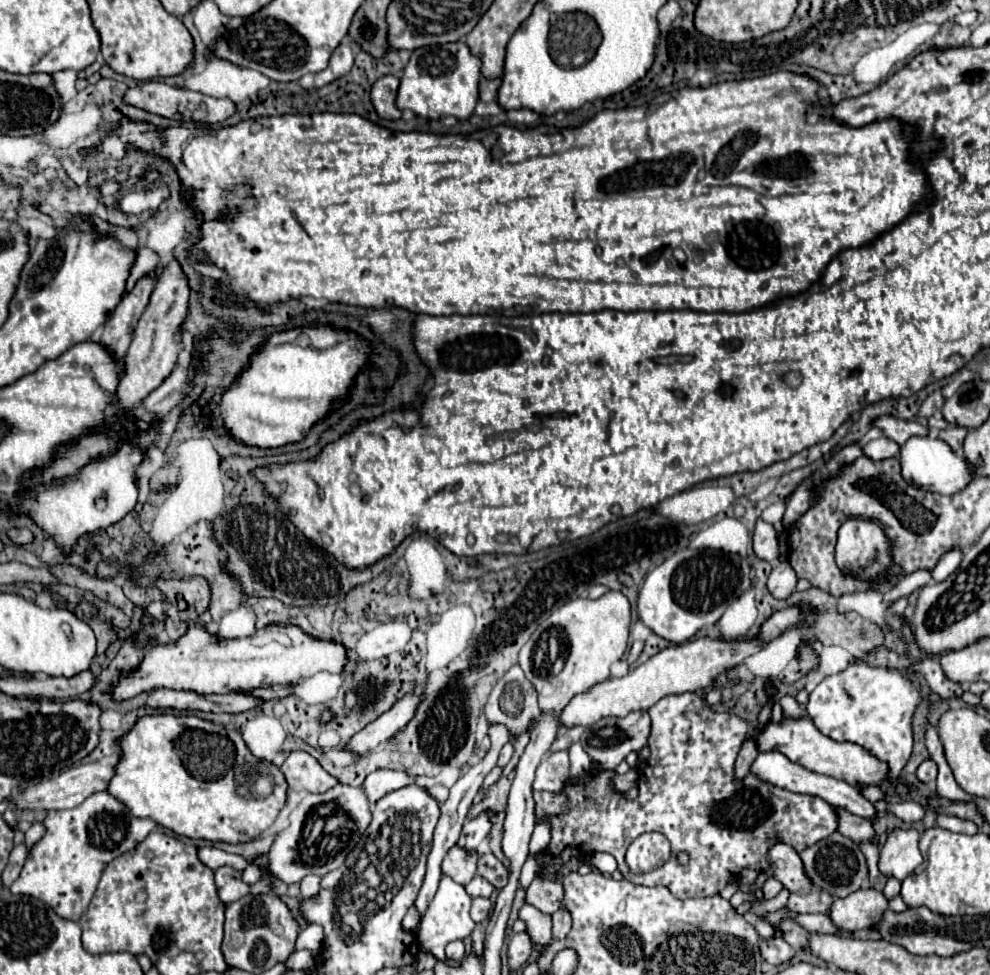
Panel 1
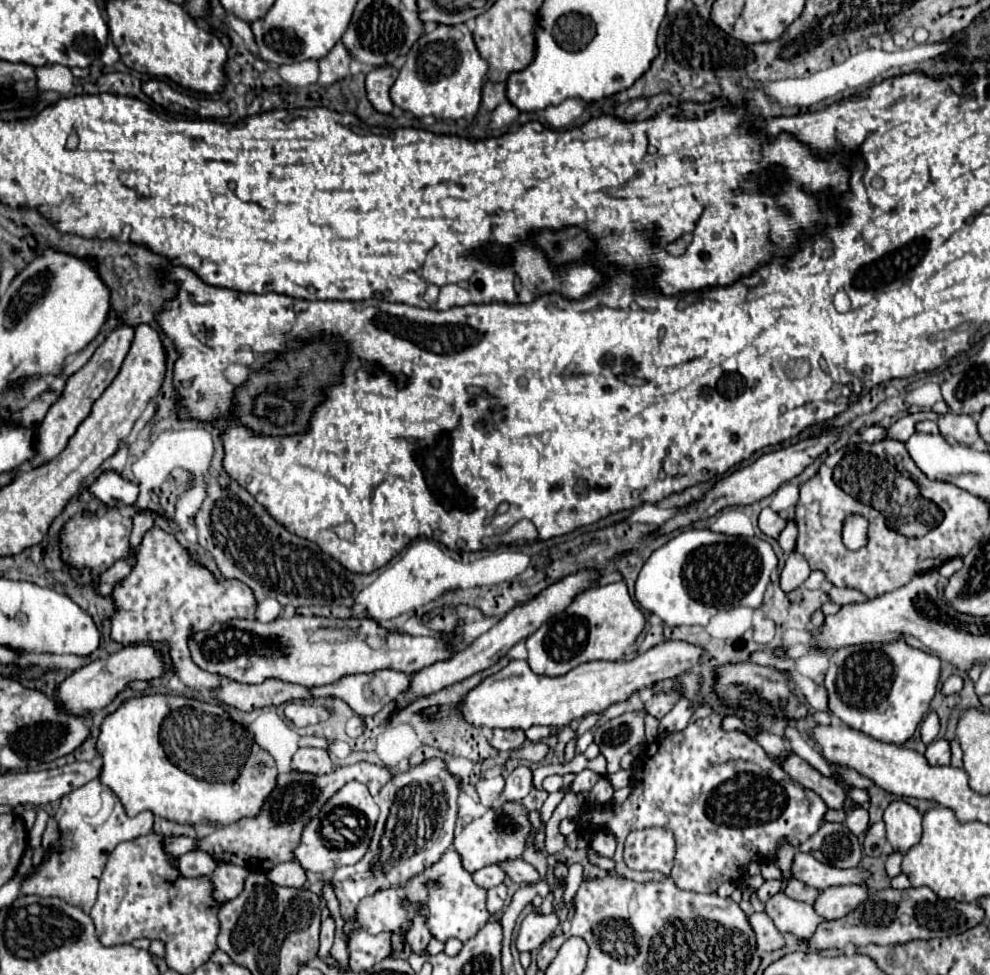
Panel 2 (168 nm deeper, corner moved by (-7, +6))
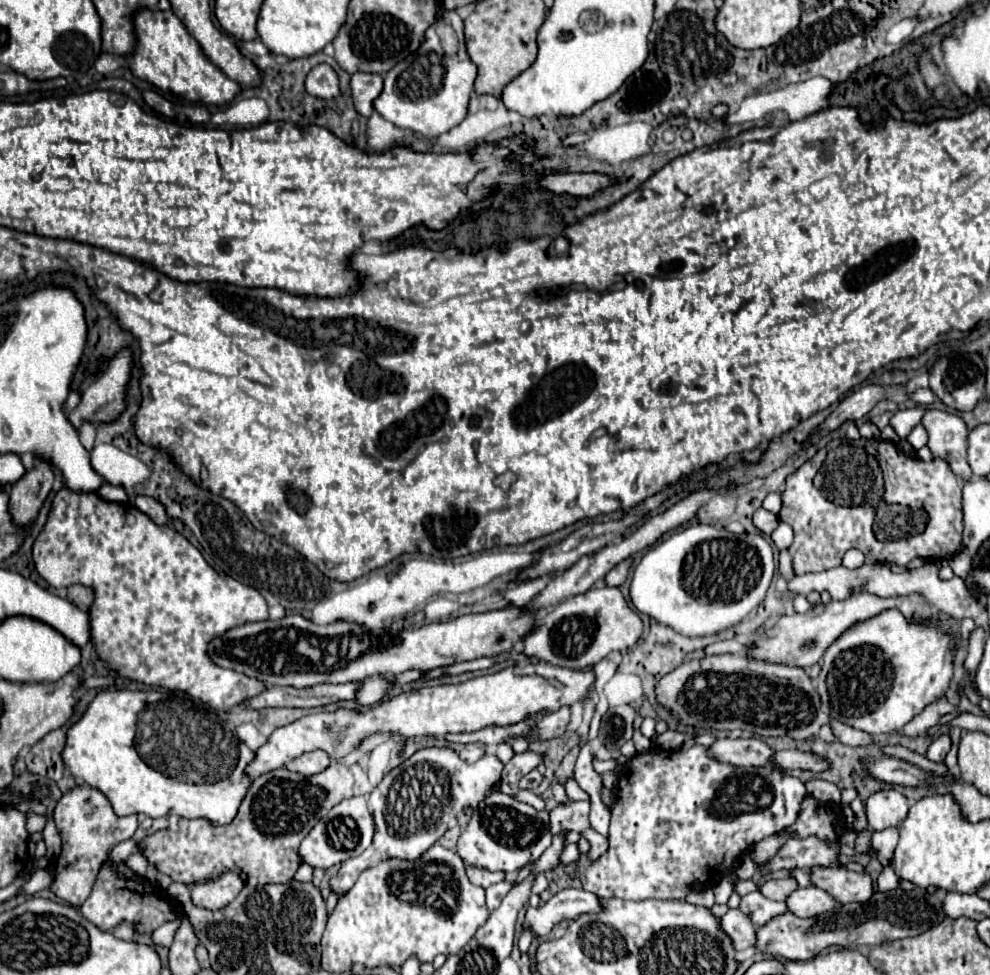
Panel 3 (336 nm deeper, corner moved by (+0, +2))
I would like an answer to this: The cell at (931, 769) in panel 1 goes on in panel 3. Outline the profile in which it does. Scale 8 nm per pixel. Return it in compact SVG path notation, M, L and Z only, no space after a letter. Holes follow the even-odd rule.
M940 735L940 737L936 737L936 739L930 743L930 747L928 747L928 751L926 751L926 757L928 757L930 761L934 761L934 763L942 763L948 751L950 751L950 737L948 737L948 735Z

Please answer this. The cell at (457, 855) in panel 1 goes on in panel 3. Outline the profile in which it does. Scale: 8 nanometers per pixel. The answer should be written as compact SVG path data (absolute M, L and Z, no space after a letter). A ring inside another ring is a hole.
M492 793L472 813L470 823L462 831L456 853L462 857L466 867L478 867L488 871L518 871L528 861L534 861L552 845L548 831L548 813L536 811L534 807L514 801L504 793Z

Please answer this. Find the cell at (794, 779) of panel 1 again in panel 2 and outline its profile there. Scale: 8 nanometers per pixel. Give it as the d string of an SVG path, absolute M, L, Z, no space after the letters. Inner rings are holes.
M759 731L759 733L755 733L755 741L765 749L765 753L769 755L769 757L773 757L773 759L779 759L779 757L783 757L789 749L787 749L787 743L781 739L781 737L777 737L777 735L771 735L771 733L767 733L767 731Z

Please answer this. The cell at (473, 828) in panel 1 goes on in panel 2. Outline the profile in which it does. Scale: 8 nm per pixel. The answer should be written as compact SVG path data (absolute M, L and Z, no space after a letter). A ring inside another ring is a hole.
M519 765L507 775L503 795L507 795L509 801L521 801L531 789L533 789L533 771L529 767Z

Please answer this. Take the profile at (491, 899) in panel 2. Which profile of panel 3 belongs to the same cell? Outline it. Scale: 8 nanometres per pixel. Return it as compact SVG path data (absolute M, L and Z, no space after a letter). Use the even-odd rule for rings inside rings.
M502 881L502 883L496 883L496 885L490 885L486 889L486 907L492 911L500 905L500 901L506 897L506 893L512 889L512 883L508 881Z

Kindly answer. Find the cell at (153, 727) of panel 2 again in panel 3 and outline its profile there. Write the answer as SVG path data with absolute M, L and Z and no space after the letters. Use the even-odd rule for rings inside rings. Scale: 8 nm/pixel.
M102 691L90 703L88 711L78 723L68 729L68 741L62 759L74 777L90 787L102 791L114 807L116 815L148 815L152 819L170 813L184 819L208 819L214 825L228 825L234 821L244 793L252 779L244 773L252 761L254 751L238 737L226 743L222 719L214 709L196 703L186 693L170 691Z

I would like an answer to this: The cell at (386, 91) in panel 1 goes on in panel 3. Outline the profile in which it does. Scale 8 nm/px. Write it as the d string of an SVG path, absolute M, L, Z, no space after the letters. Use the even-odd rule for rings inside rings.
M354 73L350 81L352 101L360 115L370 117L374 113L374 99L380 95L382 89L382 75L378 73Z

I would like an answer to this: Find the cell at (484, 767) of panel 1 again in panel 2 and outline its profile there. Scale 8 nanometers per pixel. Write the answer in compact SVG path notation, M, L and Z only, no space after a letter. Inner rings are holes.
M419 913L419 917L415 917L415 925L411 927L411 931L405 935L407 943L411 945L413 953L417 955L427 955L427 945L431 941L431 933L427 933L427 927L423 925L423 913Z

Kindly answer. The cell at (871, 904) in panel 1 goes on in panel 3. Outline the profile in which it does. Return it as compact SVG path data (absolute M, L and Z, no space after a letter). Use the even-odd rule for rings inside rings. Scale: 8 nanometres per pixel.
M814 885L796 889L786 899L786 903L796 917L818 917L820 913L828 913L836 907L836 899L824 889L818 889Z

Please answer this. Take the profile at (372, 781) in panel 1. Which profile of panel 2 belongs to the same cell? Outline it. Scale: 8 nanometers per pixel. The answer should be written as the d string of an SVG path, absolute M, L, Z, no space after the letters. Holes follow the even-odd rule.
M361 761L361 763L355 763L355 765L347 765L347 767L335 767L327 775L313 775L313 773L299 773L299 771L279 773L275 789L265 799L265 803L261 807L261 813L257 817L239 819L239 821L235 821L235 823L231 823L227 827L215 829L207 837L199 837L195 841L197 849L209 853L215 861L243 865L243 867L247 867L247 869L251 869L255 873L259 873L259 871L267 873L279 863L293 861L293 851L297 849L297 845L301 841L301 833L303 833L305 825L321 811L321 807L345 783L355 779L355 781L367 785L371 795L377 795L379 789L391 777L393 775L385 767L373 765L373 763L367 763L367 761Z

